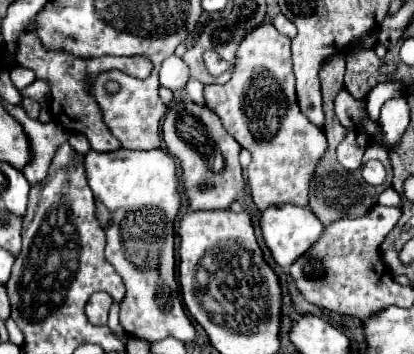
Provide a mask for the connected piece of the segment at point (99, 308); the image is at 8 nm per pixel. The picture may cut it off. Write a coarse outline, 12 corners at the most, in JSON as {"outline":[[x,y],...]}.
{"outline":[[102,291],[88,299],[86,315],[94,325],[106,325],[112,297]]}

